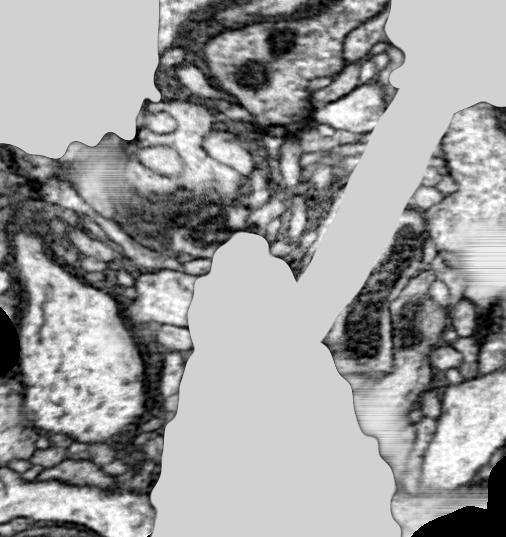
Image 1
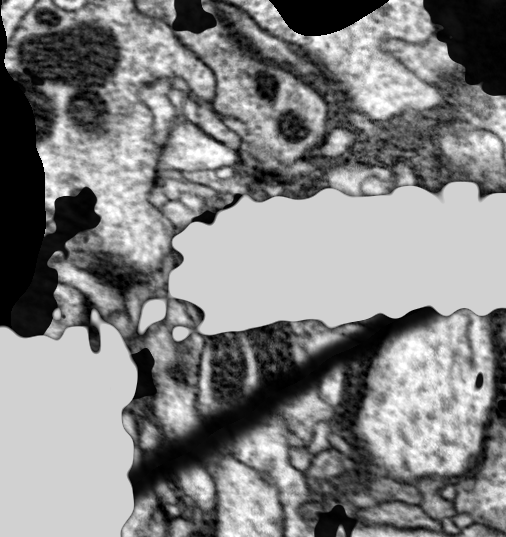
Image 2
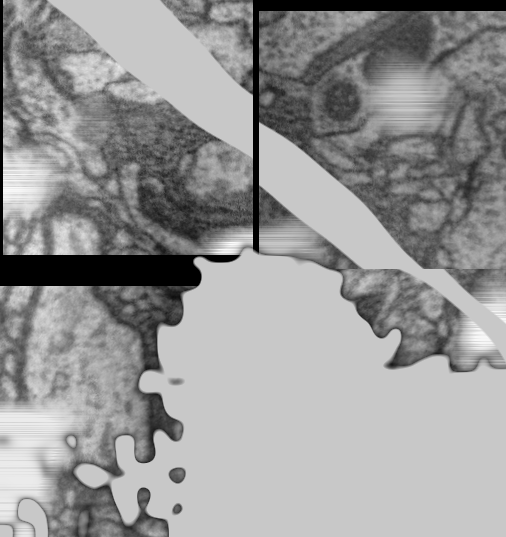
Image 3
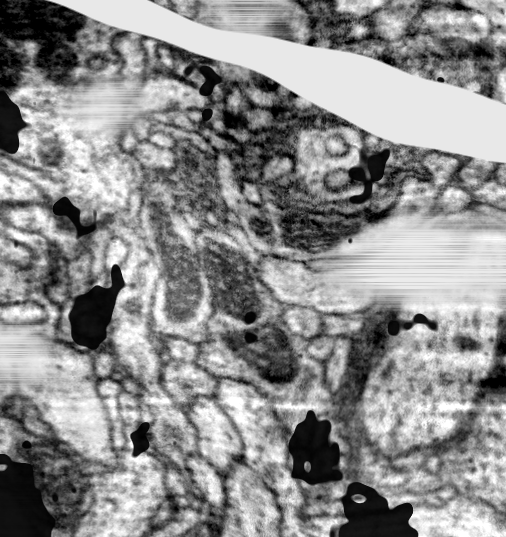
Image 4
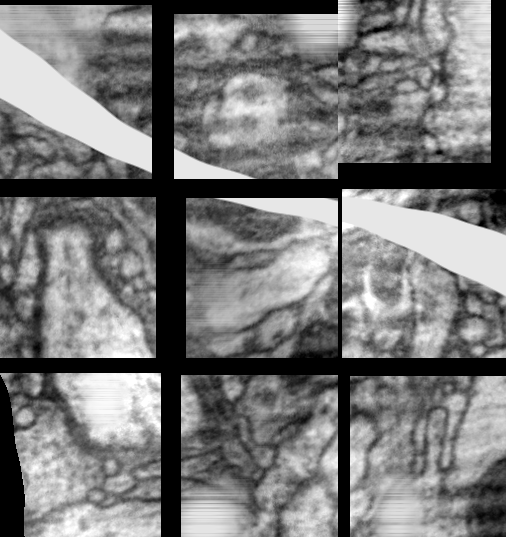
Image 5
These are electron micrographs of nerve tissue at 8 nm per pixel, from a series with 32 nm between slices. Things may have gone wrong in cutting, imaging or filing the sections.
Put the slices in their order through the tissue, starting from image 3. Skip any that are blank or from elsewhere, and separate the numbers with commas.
3, 5, 4, 2, 1

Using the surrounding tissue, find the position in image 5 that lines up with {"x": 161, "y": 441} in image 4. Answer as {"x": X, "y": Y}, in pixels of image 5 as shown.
{"x": 404, "y": 463}

